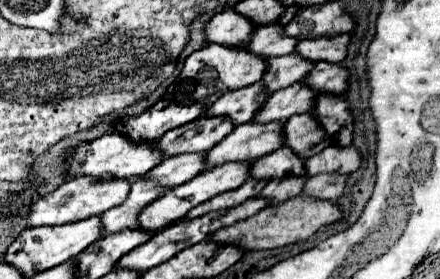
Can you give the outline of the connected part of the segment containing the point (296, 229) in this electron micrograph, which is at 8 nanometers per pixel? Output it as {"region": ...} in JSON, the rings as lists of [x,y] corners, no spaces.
{"region":[[[295,196],[285,202],[267,206],[247,220],[241,220],[241,222],[235,222],[231,226],[217,230],[211,236],[211,240],[223,242],[223,244],[237,244],[245,250],[269,250],[269,248],[279,248],[279,246],[287,246],[287,244],[305,240],[305,238],[313,236],[321,226],[333,224],[337,220],[341,220],[341,208],[337,202],[317,200],[311,196]]]}

